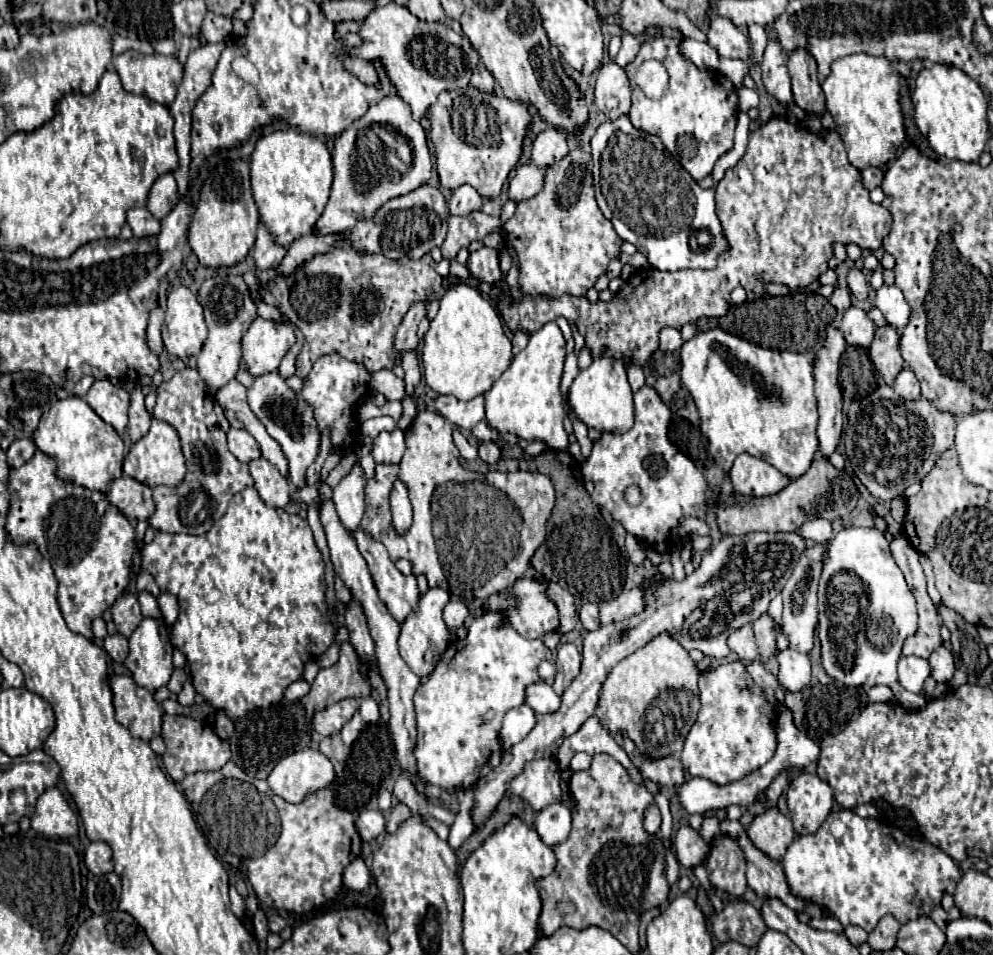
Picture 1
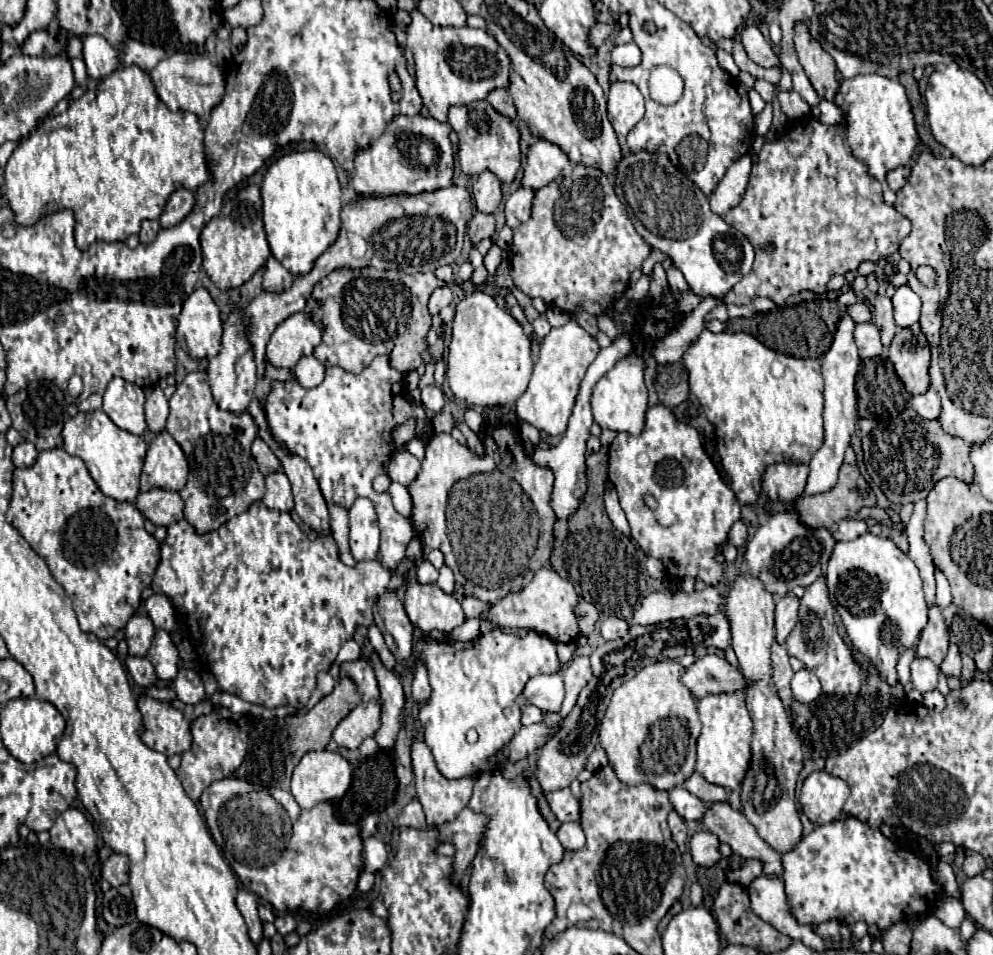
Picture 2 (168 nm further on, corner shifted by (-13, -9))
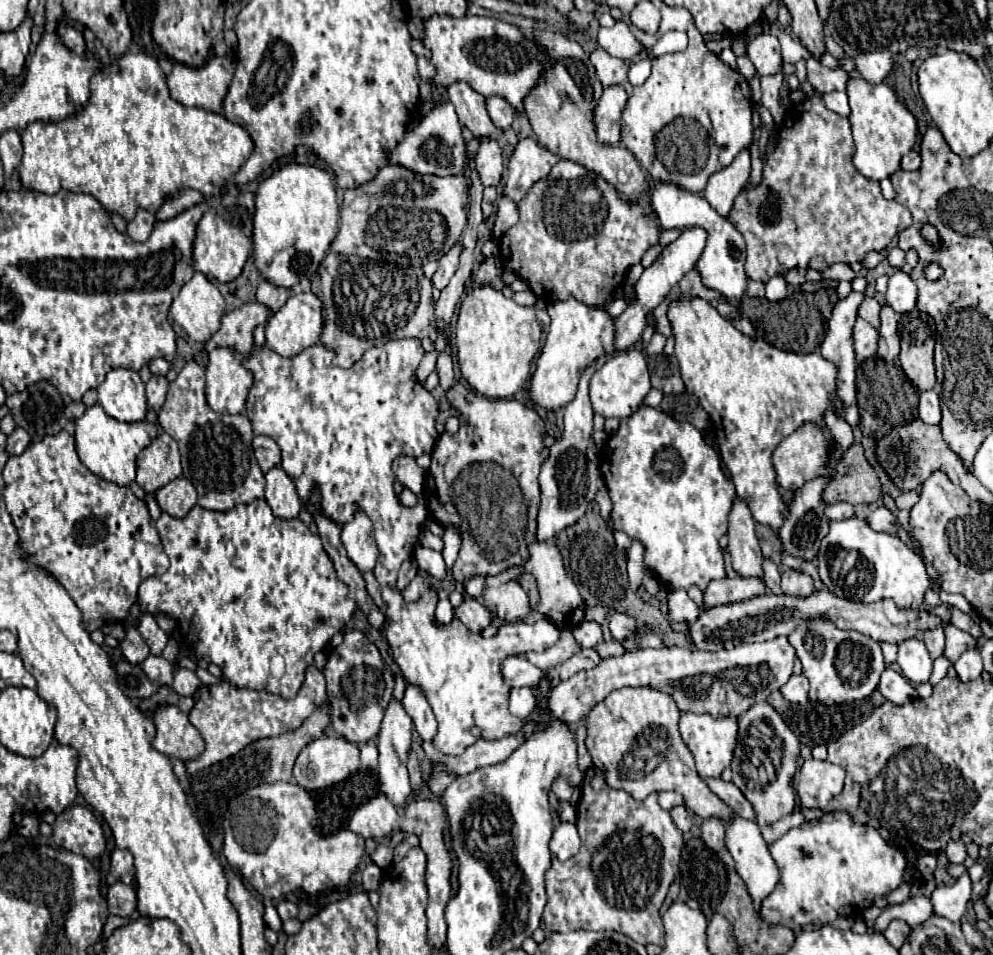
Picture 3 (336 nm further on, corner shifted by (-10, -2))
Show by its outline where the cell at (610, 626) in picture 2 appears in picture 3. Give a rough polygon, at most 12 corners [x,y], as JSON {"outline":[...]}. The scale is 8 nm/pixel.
{"outline":[[625,613],[609,619],[615,639],[625,639],[637,627],[637,621]]}

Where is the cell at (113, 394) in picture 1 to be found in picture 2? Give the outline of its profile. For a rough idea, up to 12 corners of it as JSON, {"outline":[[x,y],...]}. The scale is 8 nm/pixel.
{"outline":[[114,378],[102,410],[118,428],[146,430],[144,390]]}

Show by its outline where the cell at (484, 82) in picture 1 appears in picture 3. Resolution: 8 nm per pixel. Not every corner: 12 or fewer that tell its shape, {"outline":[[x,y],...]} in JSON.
{"outline":[[499,95],[487,97],[487,111],[499,129],[511,127],[515,109]]}

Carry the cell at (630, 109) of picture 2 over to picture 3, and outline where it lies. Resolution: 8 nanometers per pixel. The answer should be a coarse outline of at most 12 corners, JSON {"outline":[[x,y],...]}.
{"outline":[[603,91],[595,107],[601,143],[619,143],[627,91]]}

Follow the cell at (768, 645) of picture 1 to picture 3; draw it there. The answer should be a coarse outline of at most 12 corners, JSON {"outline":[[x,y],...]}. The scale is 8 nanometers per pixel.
{"outline":[[783,571],[781,589],[789,597],[813,593],[805,573]]}

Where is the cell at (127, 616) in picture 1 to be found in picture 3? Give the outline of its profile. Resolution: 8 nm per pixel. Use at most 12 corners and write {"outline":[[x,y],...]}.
{"outline":[[127,625],[121,651],[129,663],[149,655],[137,625]]}

